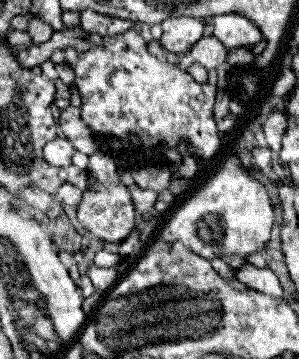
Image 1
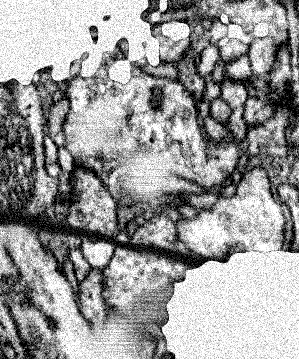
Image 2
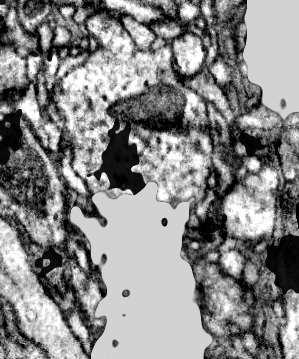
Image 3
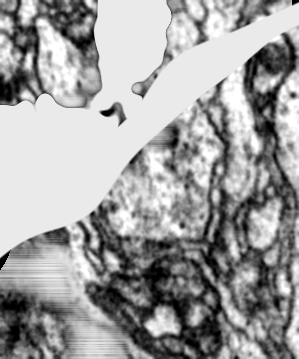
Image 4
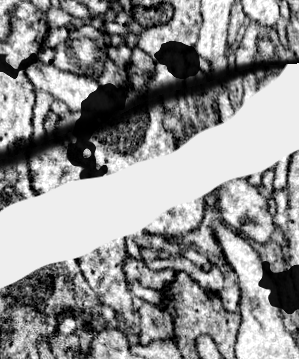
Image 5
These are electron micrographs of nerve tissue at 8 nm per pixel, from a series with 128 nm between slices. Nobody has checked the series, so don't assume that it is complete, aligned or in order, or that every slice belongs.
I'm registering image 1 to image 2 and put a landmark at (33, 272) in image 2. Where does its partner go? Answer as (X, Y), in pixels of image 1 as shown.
(48, 297)

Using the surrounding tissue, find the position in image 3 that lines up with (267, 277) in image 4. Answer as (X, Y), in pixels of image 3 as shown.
(256, 262)

